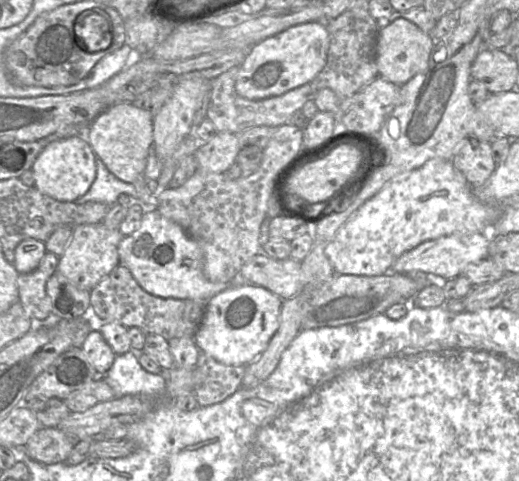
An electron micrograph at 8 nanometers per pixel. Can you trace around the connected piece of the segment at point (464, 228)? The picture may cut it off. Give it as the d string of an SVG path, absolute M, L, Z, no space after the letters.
M433 158L387 182L345 221L324 252L336 274L384 275L392 273L398 257L419 244L456 234L488 233L495 219L496 210L475 197L451 160Z

